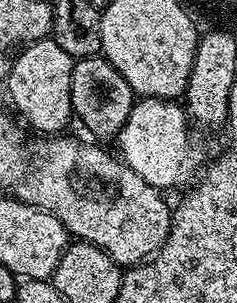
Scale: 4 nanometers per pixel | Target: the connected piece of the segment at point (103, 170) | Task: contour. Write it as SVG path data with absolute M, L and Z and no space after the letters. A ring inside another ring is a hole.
M65 137L46 138L49 140L38 149L29 172L16 180L16 198L22 203L35 205L51 213L51 217L59 217L74 240L103 249L122 269L136 267L137 264L152 259L167 241L167 233L173 220L170 204L165 204L165 199L161 196L164 194L143 181L143 177L139 177L139 173L135 173L135 169L127 166L116 154L108 155L103 148L96 147L93 143L61 138Z

